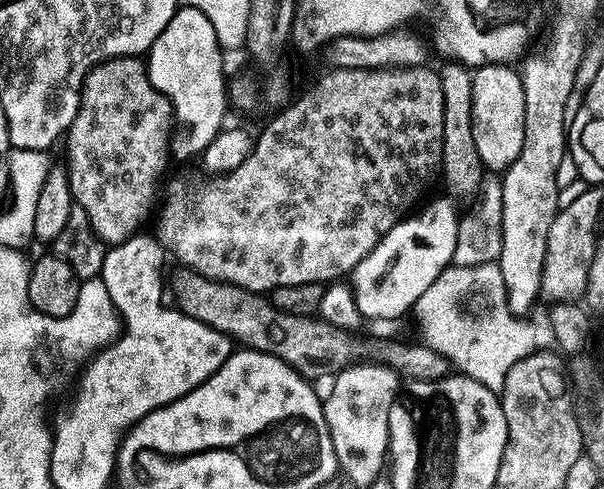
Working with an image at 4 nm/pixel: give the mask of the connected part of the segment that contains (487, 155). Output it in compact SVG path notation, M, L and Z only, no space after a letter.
M485 64L473 72L471 118L475 134L475 150L490 173L497 174L511 166L523 150L525 133L525 99L521 73L507 64Z

